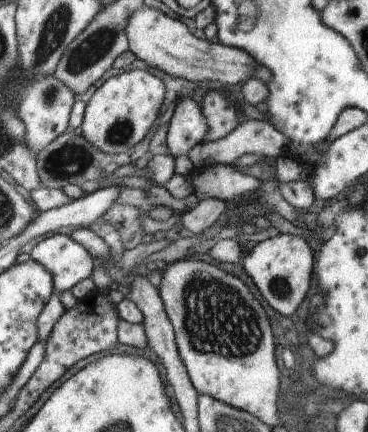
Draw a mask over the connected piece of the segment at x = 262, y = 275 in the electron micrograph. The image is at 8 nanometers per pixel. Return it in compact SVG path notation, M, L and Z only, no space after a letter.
M275 234L267 240L253 244L243 259L243 268L266 303L280 313L292 315L310 287L310 275L314 270L312 251L305 239L290 234Z

